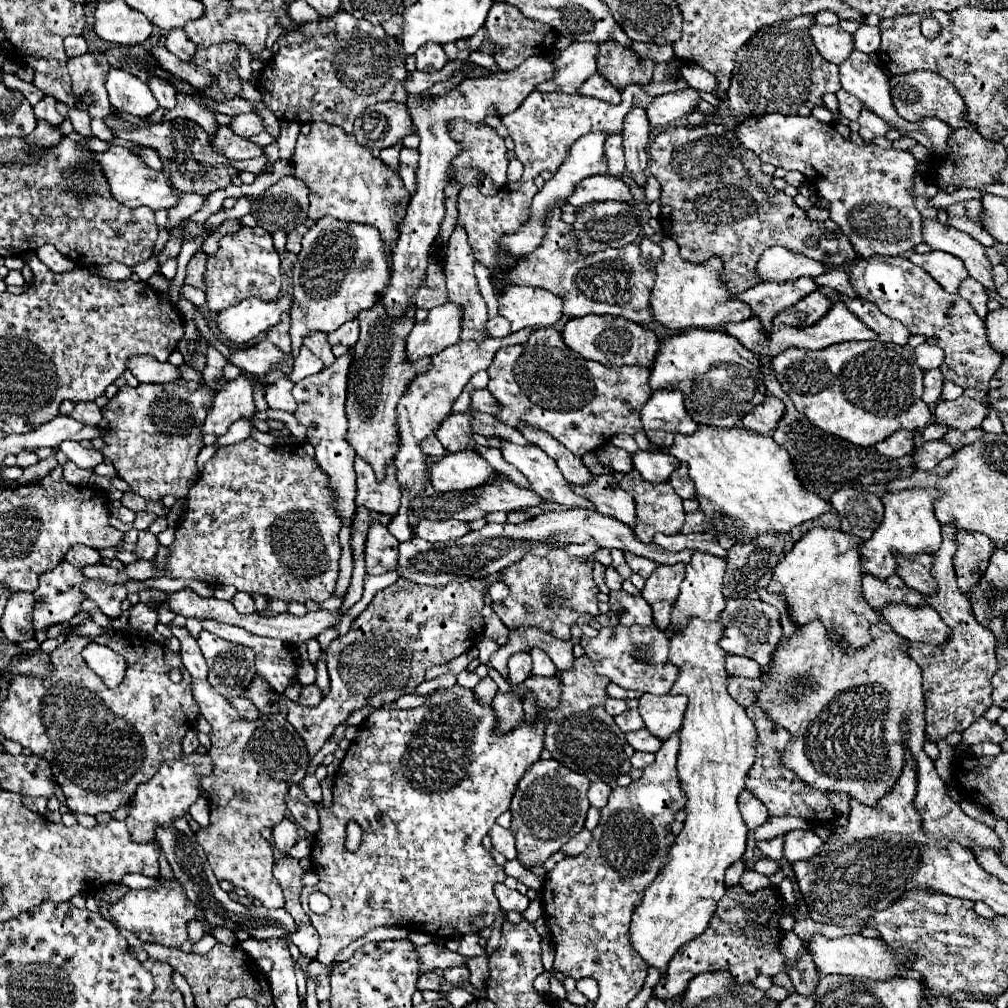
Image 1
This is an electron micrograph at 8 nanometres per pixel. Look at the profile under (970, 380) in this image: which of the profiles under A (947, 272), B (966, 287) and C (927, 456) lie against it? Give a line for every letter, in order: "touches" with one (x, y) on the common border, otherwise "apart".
A: touches (930, 275)
B: touches (970, 305)
C: apart

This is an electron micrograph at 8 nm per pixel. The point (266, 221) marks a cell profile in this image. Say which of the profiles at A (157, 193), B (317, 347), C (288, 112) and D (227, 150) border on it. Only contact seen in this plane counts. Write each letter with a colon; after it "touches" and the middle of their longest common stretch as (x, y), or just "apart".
A: apart
B: apart
C: apart
D: apart

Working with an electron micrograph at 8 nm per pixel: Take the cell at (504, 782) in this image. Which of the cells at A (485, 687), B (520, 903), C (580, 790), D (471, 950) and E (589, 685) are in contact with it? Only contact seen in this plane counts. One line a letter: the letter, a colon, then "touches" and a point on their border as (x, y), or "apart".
A: touches (477, 701)
B: touches (495, 895)
C: touches (518, 782)
D: touches (470, 933)
E: touches (543, 731)

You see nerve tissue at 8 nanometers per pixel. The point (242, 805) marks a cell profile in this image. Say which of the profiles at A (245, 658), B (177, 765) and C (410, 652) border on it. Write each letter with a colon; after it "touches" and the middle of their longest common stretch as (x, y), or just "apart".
A: touches (207, 671)
B: touches (211, 773)
C: touches (298, 734)

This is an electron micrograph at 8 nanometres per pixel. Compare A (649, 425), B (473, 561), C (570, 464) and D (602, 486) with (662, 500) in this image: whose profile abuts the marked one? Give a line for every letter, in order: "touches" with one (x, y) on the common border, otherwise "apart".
A: apart
B: touches (639, 539)
C: apart
D: touches (633, 500)

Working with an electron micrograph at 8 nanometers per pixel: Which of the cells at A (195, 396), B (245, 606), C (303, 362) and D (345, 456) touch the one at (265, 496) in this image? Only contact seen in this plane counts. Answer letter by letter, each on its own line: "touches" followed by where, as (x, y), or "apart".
A: touches (189, 489)
B: touches (246, 591)
C: apart
D: touches (328, 489)

